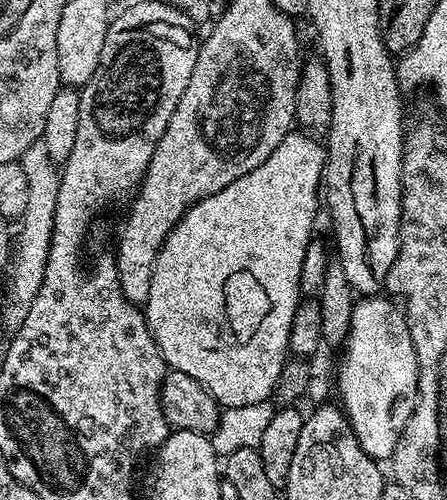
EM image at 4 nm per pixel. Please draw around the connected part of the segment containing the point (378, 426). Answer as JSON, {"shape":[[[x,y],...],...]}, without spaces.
{"shape":[[[377,294],[355,301],[352,325],[348,331],[346,347],[343,349],[344,361],[340,364],[340,373],[337,374],[336,380],[344,391],[342,408],[348,417],[352,433],[373,460],[388,462],[398,446],[400,435],[404,433],[406,422],[410,422],[412,411],[416,408],[416,395],[420,389],[420,367],[405,313],[401,309],[399,312],[390,301],[383,300],[382,297],[383,295]]]}

